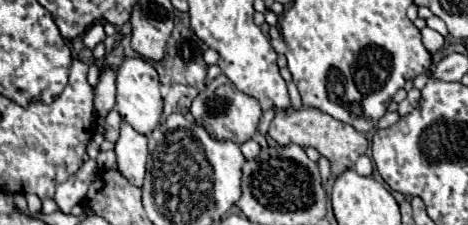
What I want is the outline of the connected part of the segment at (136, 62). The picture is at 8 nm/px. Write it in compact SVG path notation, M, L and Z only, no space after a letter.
M125 57L117 71L117 111L119 115L139 133L149 133L151 129L157 127L161 111L163 111L163 101L159 93L159 75L155 67L143 59L143 57Z

